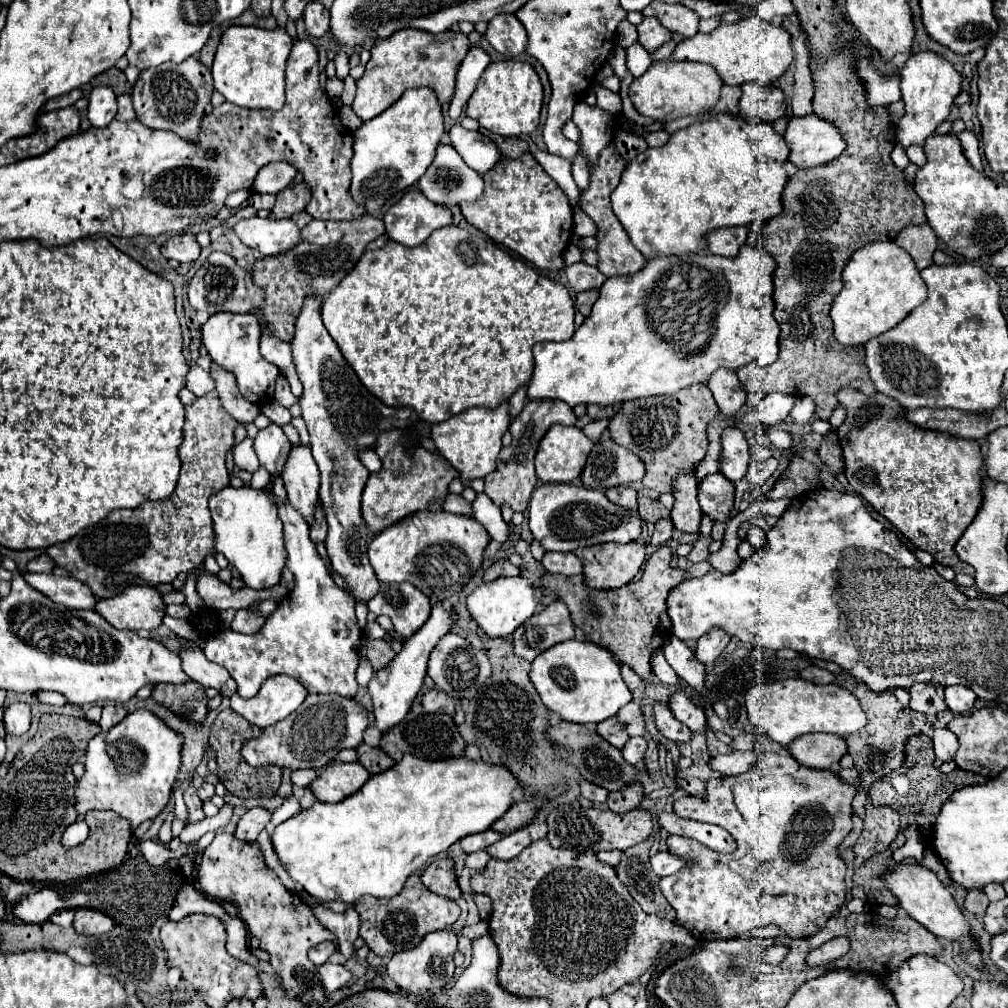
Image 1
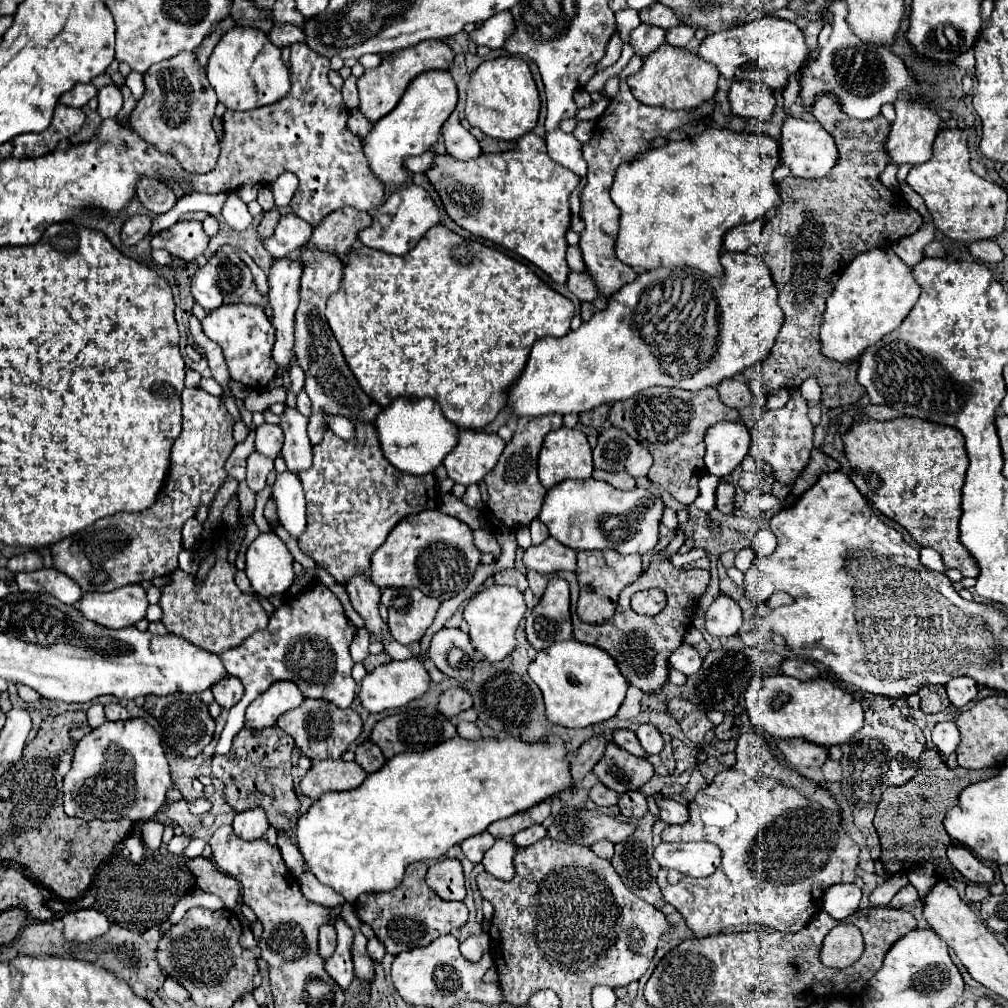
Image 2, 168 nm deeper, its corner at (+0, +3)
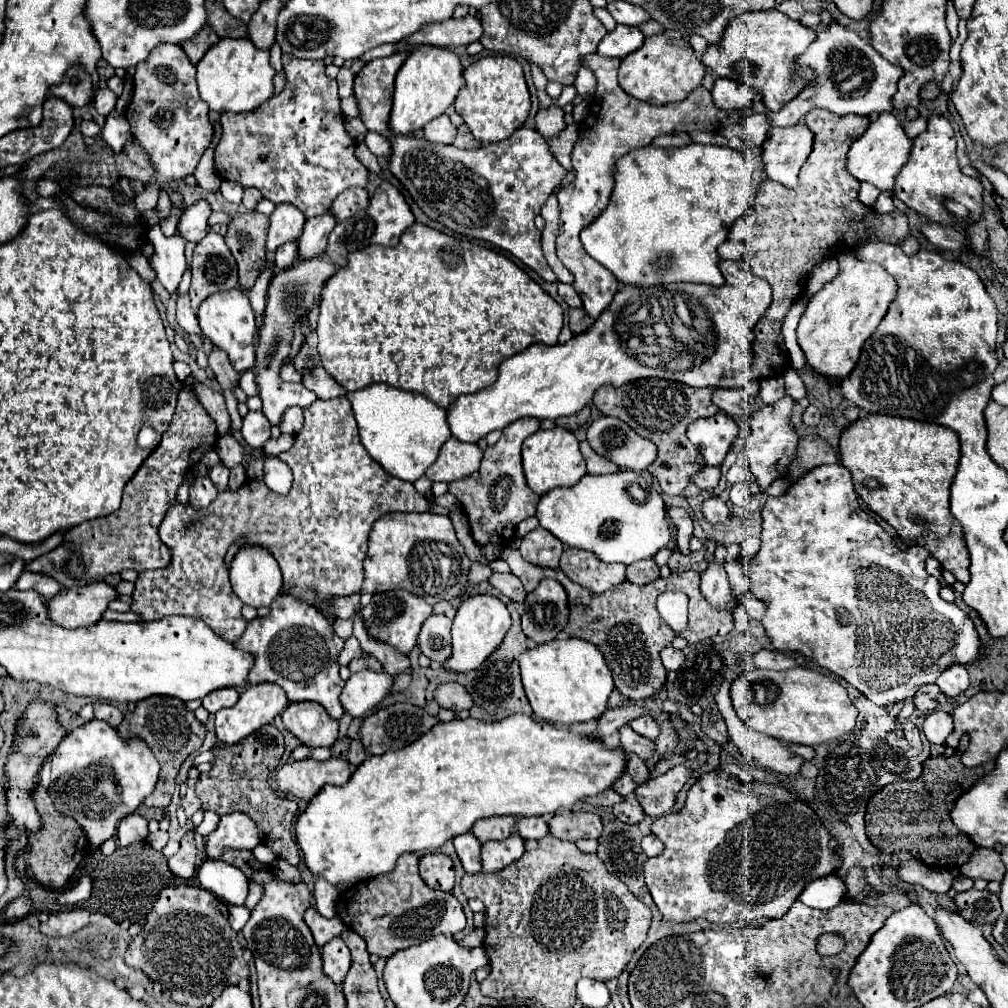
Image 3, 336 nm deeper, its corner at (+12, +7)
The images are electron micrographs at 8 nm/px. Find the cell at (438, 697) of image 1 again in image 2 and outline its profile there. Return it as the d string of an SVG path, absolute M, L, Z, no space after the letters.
M448 688L446 692L442 692L438 702L438 710L448 718L468 708L472 708L472 696L464 688Z

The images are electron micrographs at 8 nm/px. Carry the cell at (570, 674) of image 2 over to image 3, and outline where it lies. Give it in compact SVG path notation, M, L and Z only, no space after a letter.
M578 638L552 640L528 648L520 656L520 672L522 672L526 698L534 714L540 720L558 726L588 722L592 718L602 716L606 710L608 696L614 690L610 670L600 650L594 644Z

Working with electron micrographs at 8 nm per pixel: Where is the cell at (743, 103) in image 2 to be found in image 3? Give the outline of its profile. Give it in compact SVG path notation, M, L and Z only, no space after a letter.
M718 78L712 88L712 100L722 110L738 110L750 108L754 98L754 90L748 84L740 84L738 80Z

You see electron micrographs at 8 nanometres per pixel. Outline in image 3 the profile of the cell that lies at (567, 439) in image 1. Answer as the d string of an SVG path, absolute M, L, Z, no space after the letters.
M562 428L538 430L530 438L526 438L526 442L522 444L522 466L524 466L524 476L528 480L528 486L538 496L554 488L562 488L562 486L570 488L586 474L586 464L578 450L576 436Z

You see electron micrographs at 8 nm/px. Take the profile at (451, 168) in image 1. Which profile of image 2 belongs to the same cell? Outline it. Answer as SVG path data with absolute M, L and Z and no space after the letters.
M428 150L426 154L422 156L412 156L406 160L406 168L414 174L426 174L432 166L434 166L434 160L436 160L436 152L434 150Z

